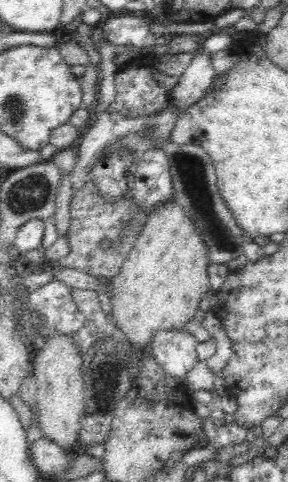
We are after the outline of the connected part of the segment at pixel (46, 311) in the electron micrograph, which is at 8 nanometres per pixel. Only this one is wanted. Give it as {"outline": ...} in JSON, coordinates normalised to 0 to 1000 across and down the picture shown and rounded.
{"outline":[[[184,577],[97,612],[122,649],[153,658],[149,670],[184,689],[253,695],[295,670],[295,654],[253,620],[253,602]]]}

